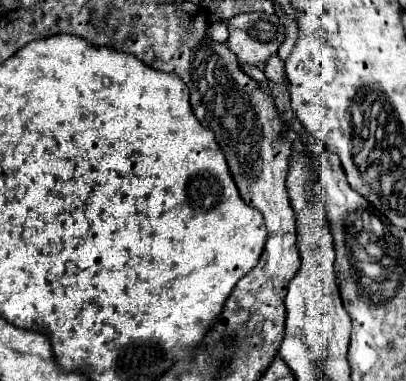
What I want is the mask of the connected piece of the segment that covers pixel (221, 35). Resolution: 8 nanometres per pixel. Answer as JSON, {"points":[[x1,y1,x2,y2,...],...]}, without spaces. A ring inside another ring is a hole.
{"points":[[216,21,216,23,212,23,210,29,208,29,208,35,210,35,210,39,224,43,224,41,228,39,228,27,226,27,226,21]]}

